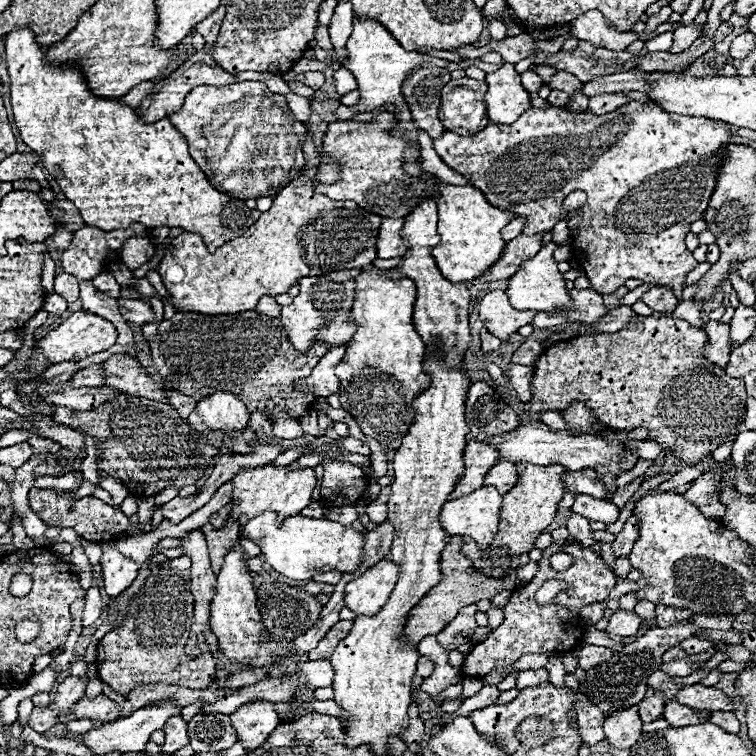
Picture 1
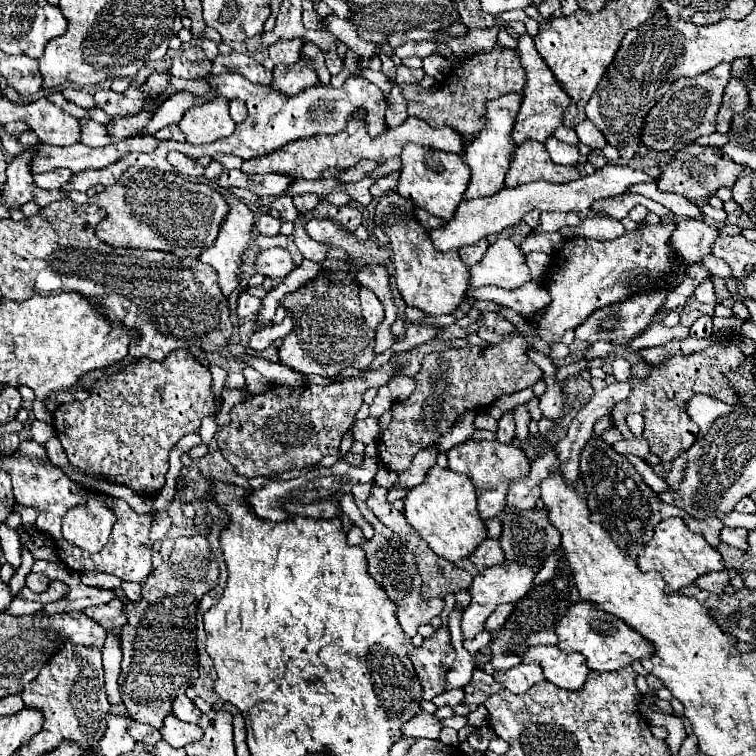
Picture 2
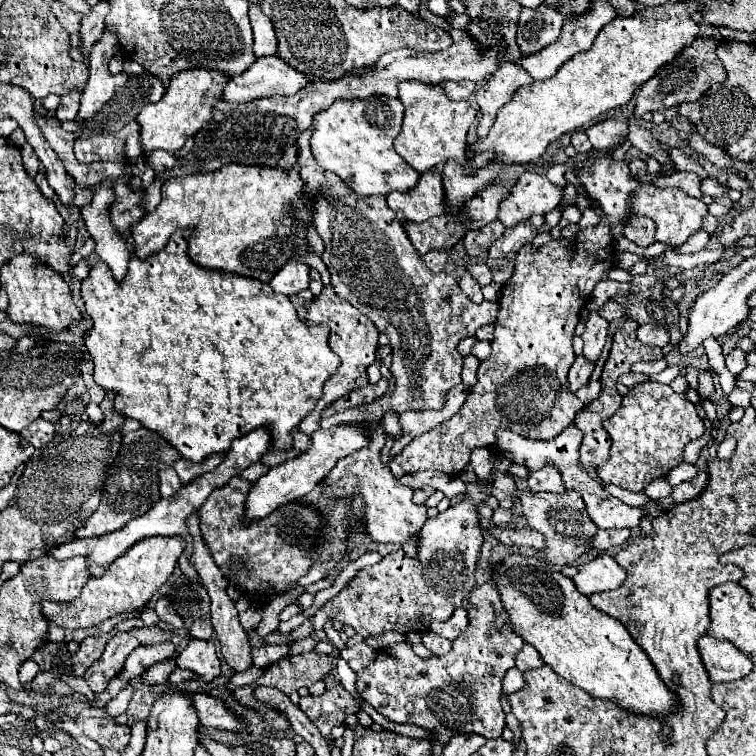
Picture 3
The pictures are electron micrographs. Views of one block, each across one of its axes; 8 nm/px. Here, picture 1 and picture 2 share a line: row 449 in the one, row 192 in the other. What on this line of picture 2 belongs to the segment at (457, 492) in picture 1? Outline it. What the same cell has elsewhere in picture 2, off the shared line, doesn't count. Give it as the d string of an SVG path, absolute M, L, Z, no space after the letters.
M514 92L486 102L486 110L482 114L484 126L478 132L478 136L472 140L472 144L466 148L466 160L464 162L470 166L470 174L472 174L468 190L464 192L466 200L490 196L490 194L498 192L498 188L504 186L504 174L510 168L512 154L516 150L512 130L514 130L514 122L516 122L520 104L522 104L522 94L514 94Z

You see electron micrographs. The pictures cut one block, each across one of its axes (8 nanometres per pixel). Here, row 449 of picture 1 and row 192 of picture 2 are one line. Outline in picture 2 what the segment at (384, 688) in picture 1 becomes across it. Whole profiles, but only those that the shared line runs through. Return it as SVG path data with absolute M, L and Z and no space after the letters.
M406 144L402 150L402 170L398 180L398 192L412 200L418 208L428 210L432 216L450 220L464 198L464 192L470 182L470 170L460 154L442 152L434 148L422 148Z

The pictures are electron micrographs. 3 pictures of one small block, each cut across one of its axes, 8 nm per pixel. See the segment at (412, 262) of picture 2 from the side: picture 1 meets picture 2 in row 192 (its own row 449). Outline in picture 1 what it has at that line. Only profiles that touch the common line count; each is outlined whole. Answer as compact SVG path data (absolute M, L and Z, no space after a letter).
M374 266L364 268L364 272L356 276L356 298L350 314L350 318L358 324L358 330L350 340L344 360L336 366L336 376L340 378L342 408L348 410L358 420L366 436L376 438L384 448L394 452L400 448L402 438L408 434L408 428L414 422L414 416L416 416L416 410L412 408L414 398L422 394L430 384L430 376L422 368L426 344L422 342L420 334L414 330L414 324L412 324L414 300L416 300L416 286L412 280L402 278L400 282L392 282L390 270L382 272Z

